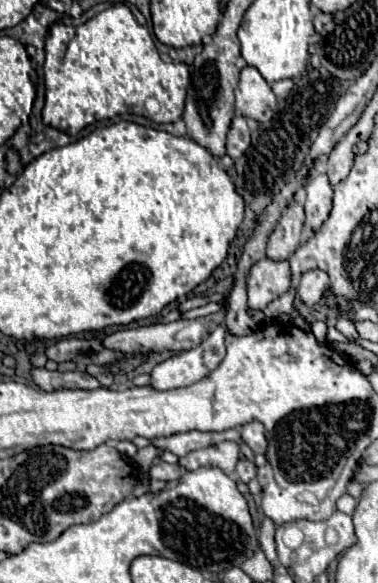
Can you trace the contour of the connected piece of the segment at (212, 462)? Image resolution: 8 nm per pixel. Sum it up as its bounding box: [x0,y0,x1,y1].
[179,442,239,474]

